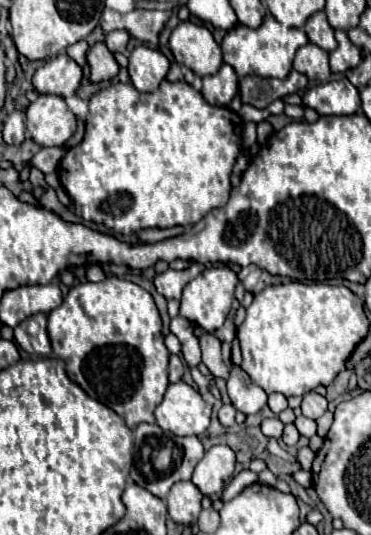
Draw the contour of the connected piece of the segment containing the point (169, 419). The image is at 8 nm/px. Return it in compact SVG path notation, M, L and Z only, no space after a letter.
M184 381L172 383L164 395L164 401L156 407L154 411L156 415L156 423L164 429L170 431L174 435L186 437L186 435L202 435L208 425L210 425L210 407L204 403L204 399L200 397L200 393L196 389L192 389L190 385L186 385Z

